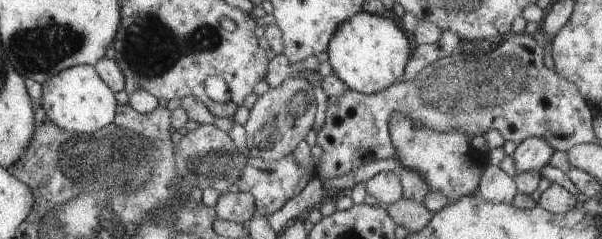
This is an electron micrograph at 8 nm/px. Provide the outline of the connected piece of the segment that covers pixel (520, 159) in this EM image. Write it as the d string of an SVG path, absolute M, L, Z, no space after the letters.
M535 137L526 138L517 145L512 154L516 172L540 172L553 154L554 150L547 144L547 141Z

